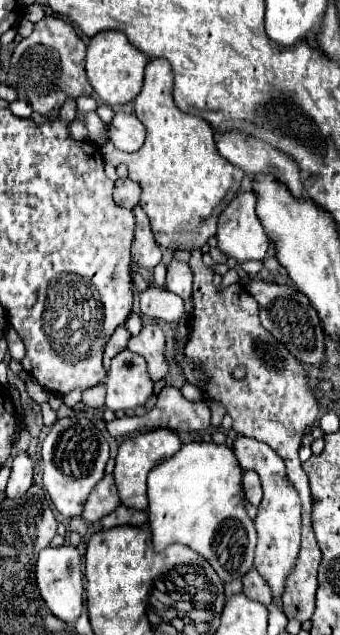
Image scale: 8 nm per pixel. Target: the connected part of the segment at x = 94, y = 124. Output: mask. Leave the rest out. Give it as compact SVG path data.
M90 112L86 114L85 122L89 139L100 147L104 146L107 141L103 138L105 127L100 117L95 112Z

